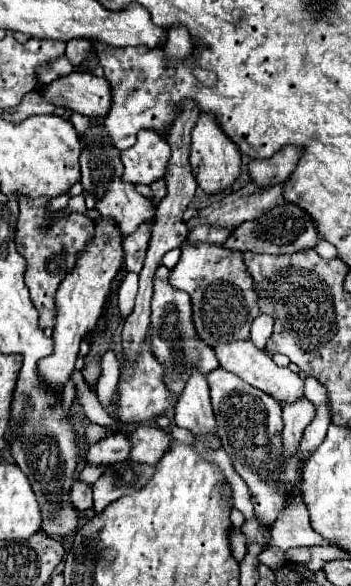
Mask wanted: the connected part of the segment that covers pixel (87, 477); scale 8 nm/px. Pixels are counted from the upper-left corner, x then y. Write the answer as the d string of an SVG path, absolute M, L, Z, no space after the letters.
M86 465L86 467L80 471L80 479L92 485L92 483L96 483L96 481L104 475L106 469L108 469L108 467L94 467L94 465Z

